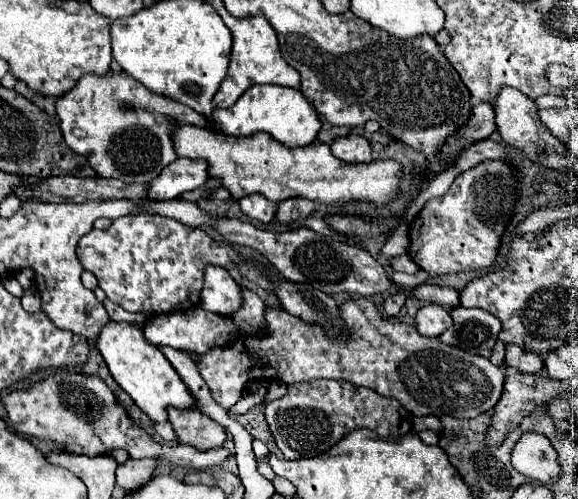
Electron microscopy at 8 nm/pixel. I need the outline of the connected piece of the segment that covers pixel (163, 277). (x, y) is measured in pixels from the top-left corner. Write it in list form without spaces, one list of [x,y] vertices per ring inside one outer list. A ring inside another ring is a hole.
[[[153,215],[121,217],[115,219],[105,231],[91,229],[77,243],[77,257],[81,265],[97,277],[99,287],[107,293],[107,297],[131,313],[173,313],[189,309],[189,303],[199,303],[205,265],[213,263],[231,269],[241,261],[229,243],[211,239],[203,229],[189,229],[187,225],[181,225],[173,219]]]

